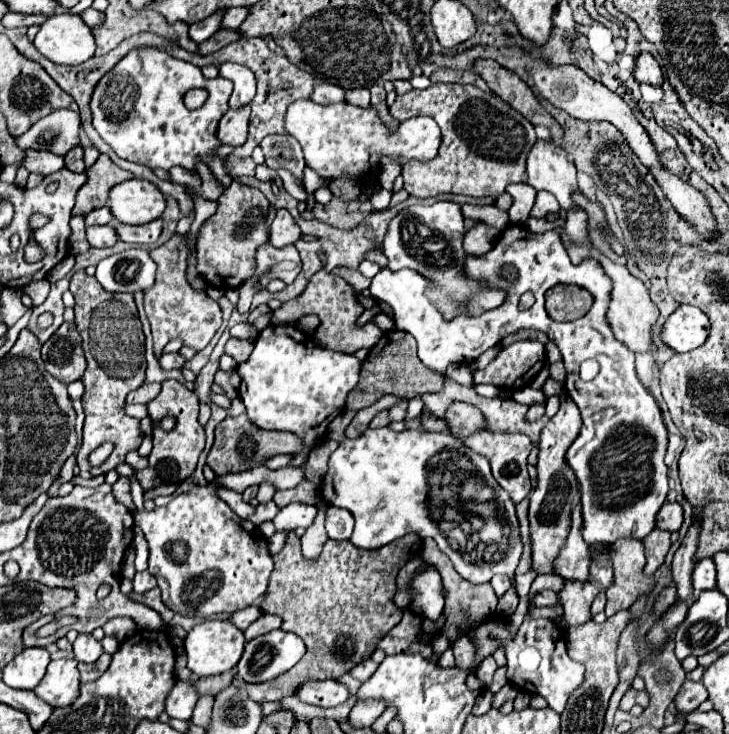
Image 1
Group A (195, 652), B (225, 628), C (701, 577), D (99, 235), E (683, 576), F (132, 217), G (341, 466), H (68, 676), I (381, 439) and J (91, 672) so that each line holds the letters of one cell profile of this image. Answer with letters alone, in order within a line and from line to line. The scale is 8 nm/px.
A B
C
D
E
F
G I
H
J

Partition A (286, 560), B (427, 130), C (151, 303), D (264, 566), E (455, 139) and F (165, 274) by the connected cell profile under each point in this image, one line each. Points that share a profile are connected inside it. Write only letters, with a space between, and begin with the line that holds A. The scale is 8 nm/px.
A
B
C F
D
E

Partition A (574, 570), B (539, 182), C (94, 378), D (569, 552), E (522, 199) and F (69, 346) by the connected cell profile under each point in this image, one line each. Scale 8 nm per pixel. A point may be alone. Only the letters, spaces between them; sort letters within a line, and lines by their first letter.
A D
B
C
E
F

